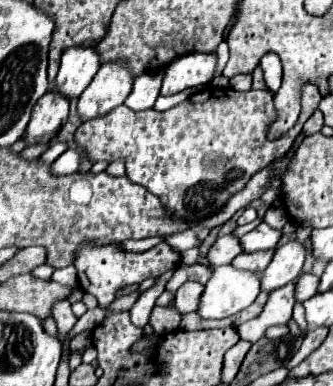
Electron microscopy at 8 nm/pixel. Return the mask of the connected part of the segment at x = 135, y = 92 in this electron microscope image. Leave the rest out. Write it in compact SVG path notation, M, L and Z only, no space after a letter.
M152 69L152 71L146 71L140 77L136 77L134 89L132 89L130 97L126 99L126 103L130 103L130 109L134 109L134 111L150 109L160 95L162 79L164 79L164 69Z

